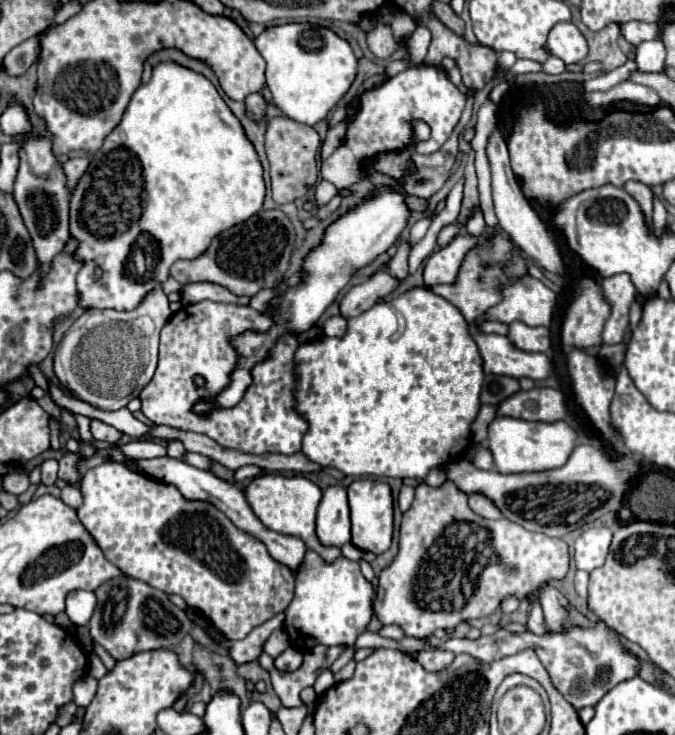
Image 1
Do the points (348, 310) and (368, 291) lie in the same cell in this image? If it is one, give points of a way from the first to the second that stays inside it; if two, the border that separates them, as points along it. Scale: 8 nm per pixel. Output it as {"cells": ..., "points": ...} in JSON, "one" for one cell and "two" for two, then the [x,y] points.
{"cells":"one","points":[[348,309]]}

